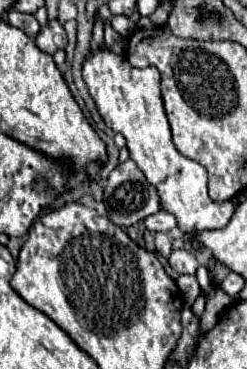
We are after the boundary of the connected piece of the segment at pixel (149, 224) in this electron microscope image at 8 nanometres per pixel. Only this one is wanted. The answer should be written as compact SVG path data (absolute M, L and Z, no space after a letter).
M157 211L155 215L149 215L145 221L145 227L149 229L149 231L171 231L173 227L177 227L177 221L175 221L175 217L171 215L171 213L167 213L167 211Z

